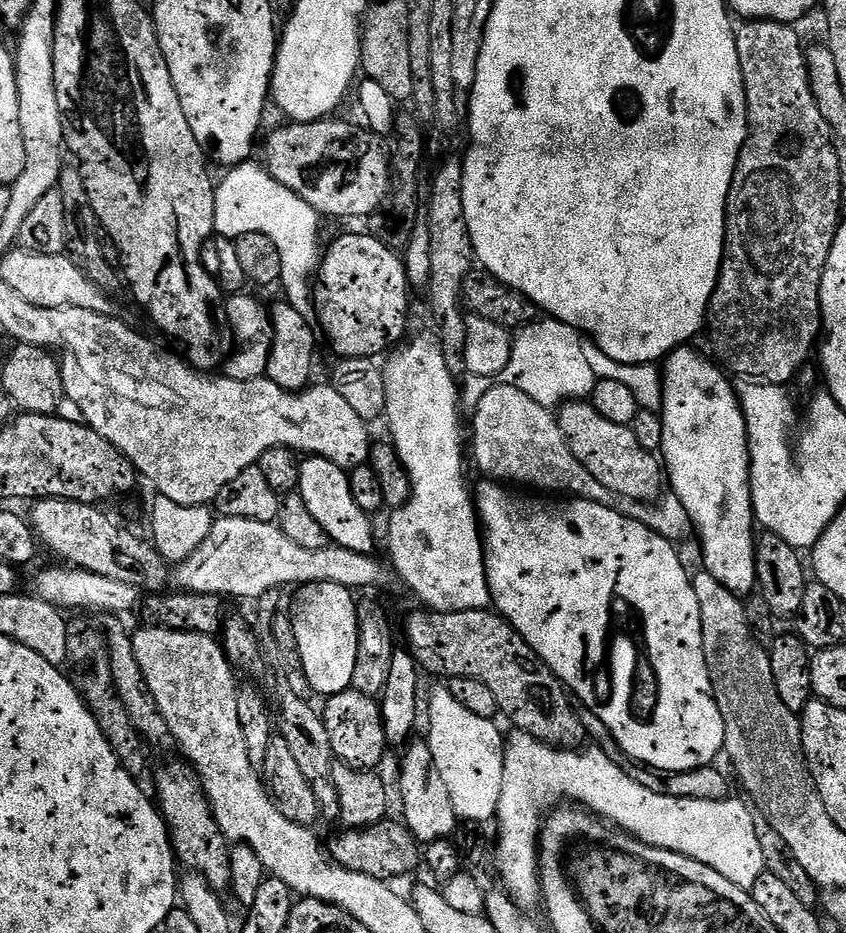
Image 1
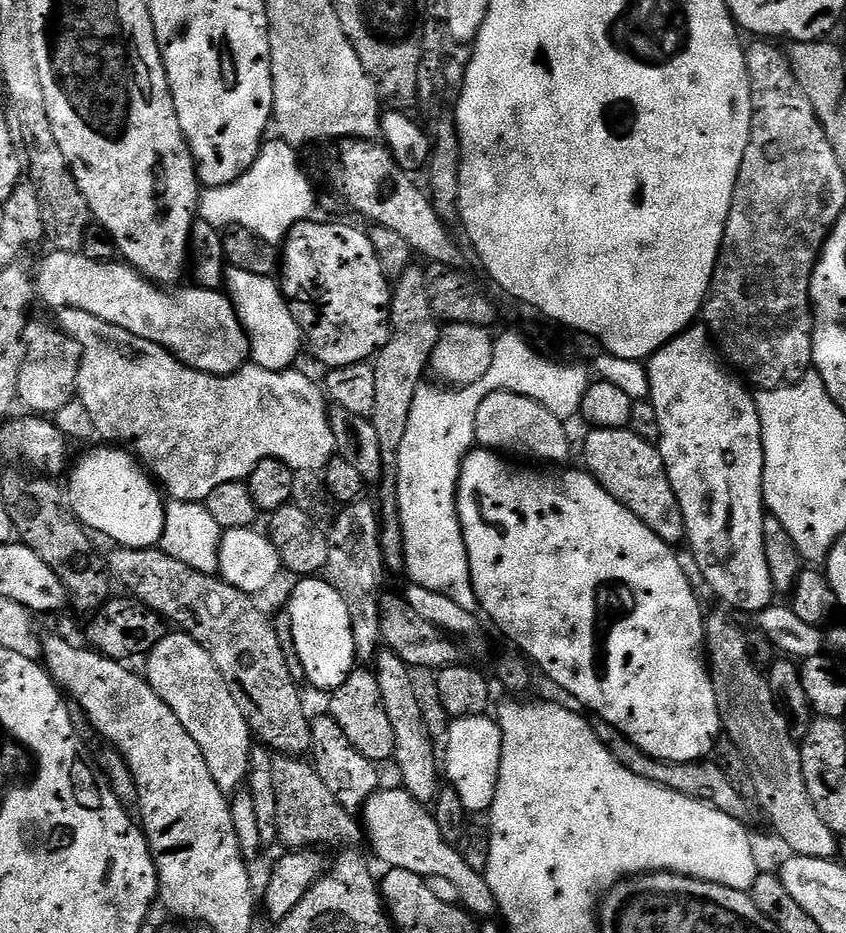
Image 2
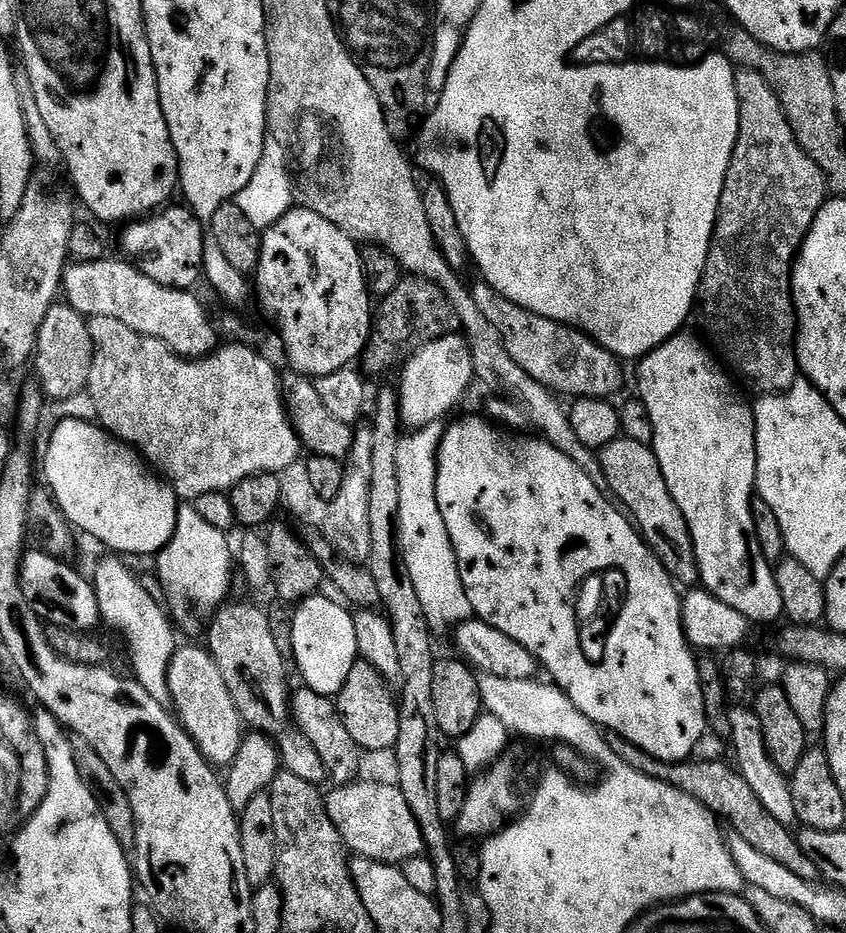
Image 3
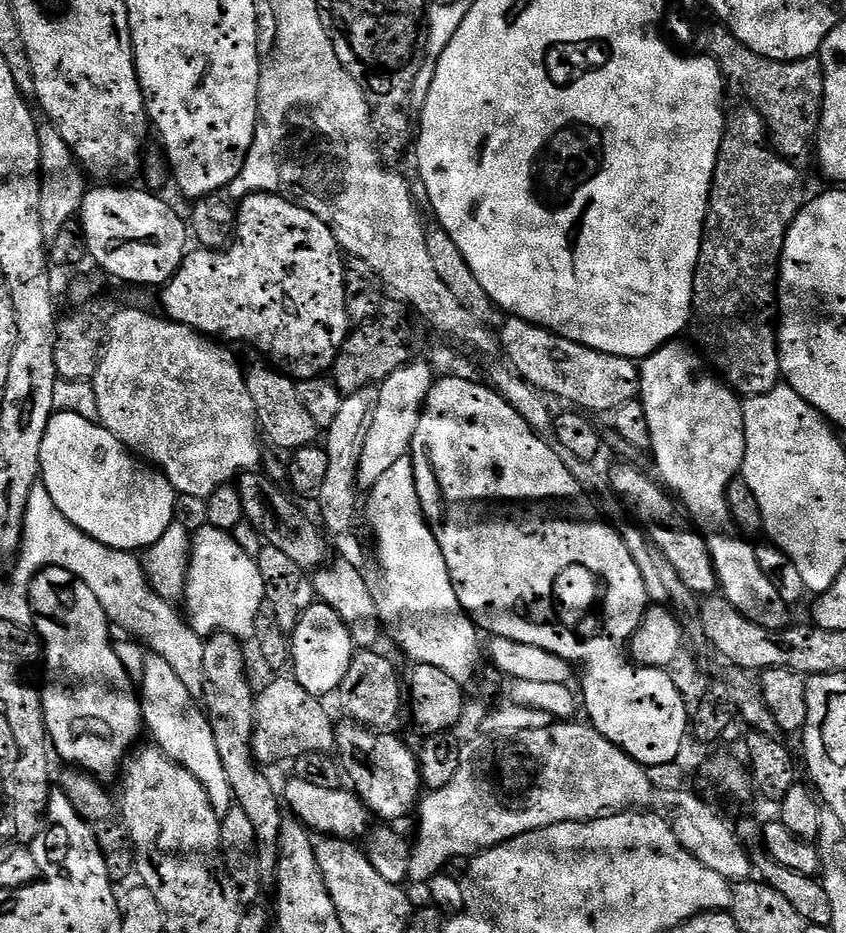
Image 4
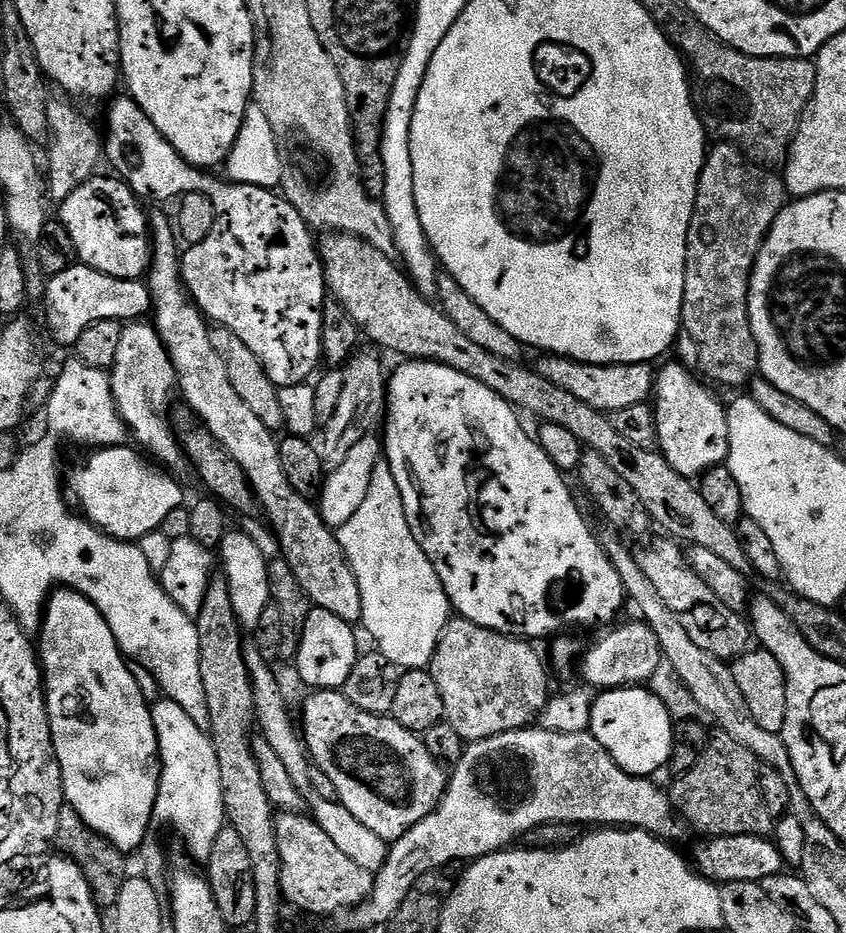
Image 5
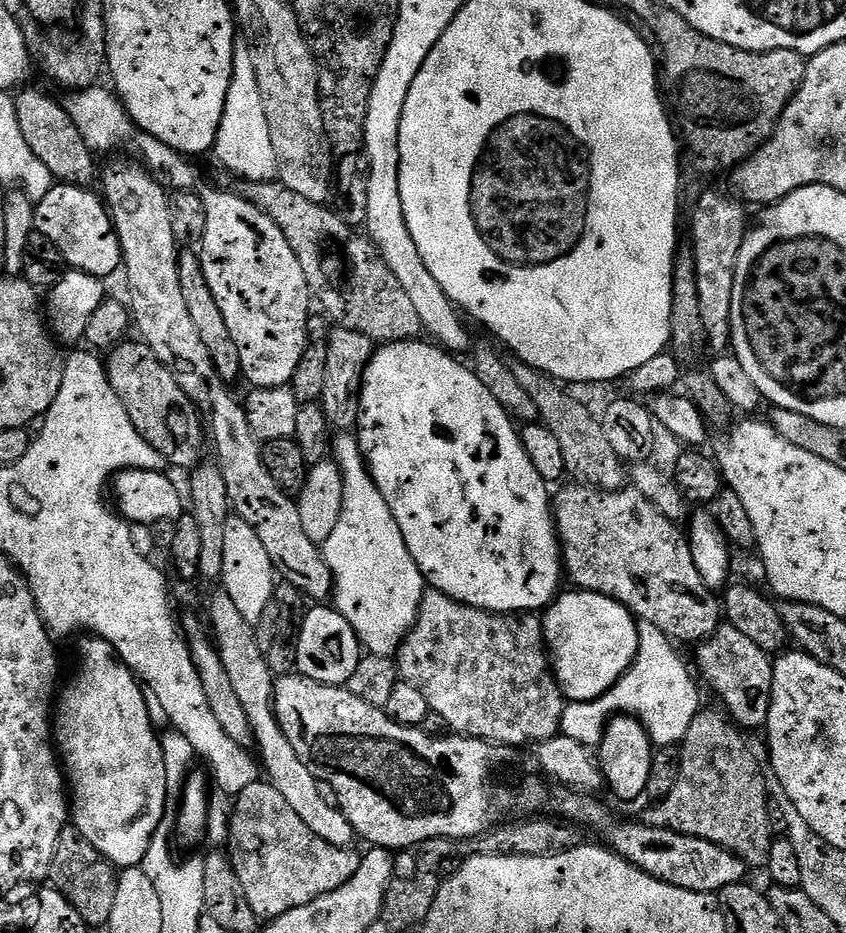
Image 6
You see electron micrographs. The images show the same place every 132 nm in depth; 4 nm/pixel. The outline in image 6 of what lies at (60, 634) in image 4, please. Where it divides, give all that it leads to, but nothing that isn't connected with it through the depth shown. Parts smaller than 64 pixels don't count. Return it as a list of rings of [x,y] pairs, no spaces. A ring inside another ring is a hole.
[[[88,634],[83,638],[85,640],[80,644],[80,669],[77,670],[76,677],[69,682],[68,689],[65,692],[63,689],[59,693],[58,703],[54,708],[54,744],[58,749],[58,756],[62,761],[67,783],[70,785],[70,820],[86,838],[86,842],[90,842],[90,846],[94,846],[94,850],[101,852],[111,864],[116,865],[117,869],[139,868],[146,858],[146,850],[150,850],[150,842],[154,838],[154,834],[165,823],[164,807],[170,803],[166,758],[162,754],[158,731],[156,732],[155,726],[152,725],[152,716],[148,713],[148,704],[144,701],[146,692],[141,681],[124,665],[113,644],[101,636]]]

